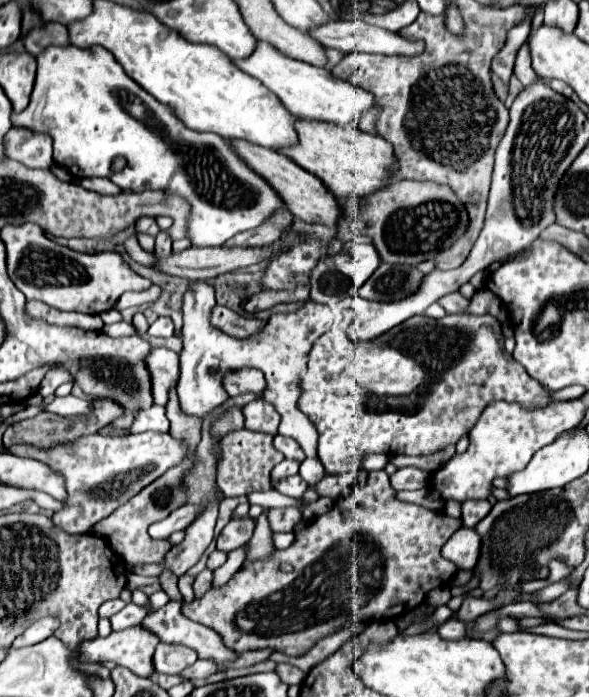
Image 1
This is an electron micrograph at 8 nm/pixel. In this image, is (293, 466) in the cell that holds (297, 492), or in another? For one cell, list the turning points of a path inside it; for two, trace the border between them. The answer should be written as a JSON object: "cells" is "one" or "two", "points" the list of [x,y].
{"cells":"two","points":[[271,479],[283,479],[287,478],[287,476],[292,476],[299,473]]}

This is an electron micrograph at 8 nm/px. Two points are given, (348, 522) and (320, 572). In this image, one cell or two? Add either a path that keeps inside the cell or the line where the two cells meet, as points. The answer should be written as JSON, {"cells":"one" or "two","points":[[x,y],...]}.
{"cells":"one","points":[[345,549]]}

